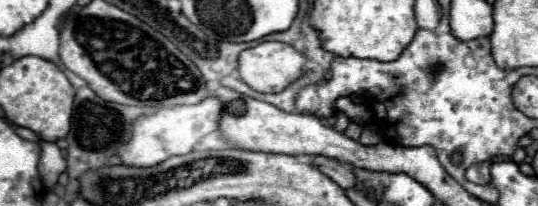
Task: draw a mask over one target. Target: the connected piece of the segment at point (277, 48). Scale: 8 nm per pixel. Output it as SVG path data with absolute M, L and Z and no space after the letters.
M263 41L251 49L245 49L239 55L237 69L239 69L241 79L251 89L255 89L259 93L279 93L303 73L303 63L305 63L305 57L299 51L295 51L291 45L279 43L279 41Z

